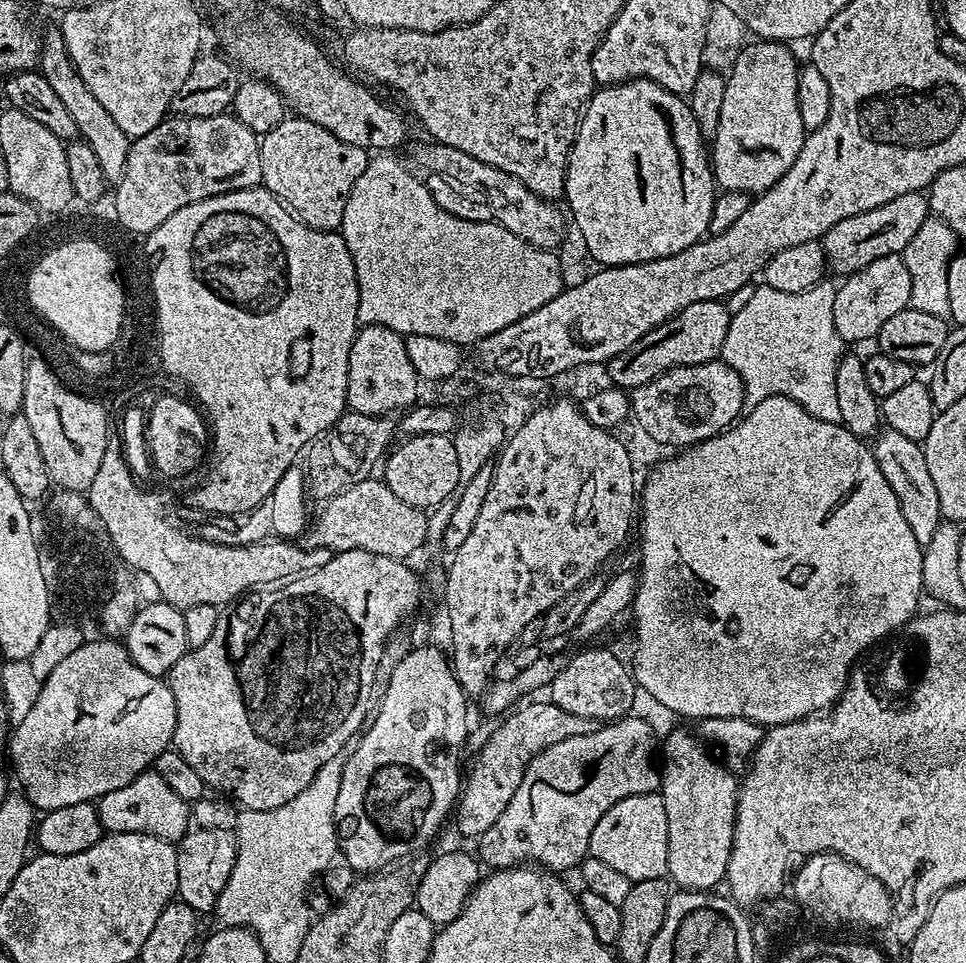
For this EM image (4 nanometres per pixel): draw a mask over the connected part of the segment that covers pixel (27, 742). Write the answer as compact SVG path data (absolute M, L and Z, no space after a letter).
M99 638L100 640L89 639L84 644L78 646L72 654L67 655L65 659L54 668L54 672L50 677L47 677L43 680L41 686L41 693L38 694L38 700L35 702L34 706L30 710L30 714L26 715L26 718L22 722L16 724L10 732L10 735L6 741L6 747L8 747L8 756L12 759L12 768L11 771L14 773L16 771L16 776L20 779L20 784L22 787L23 795L28 797L28 800L32 804L33 808L39 810L41 813L53 812L54 810L62 810L62 806L74 806L78 802L96 802L99 801L100 797L110 794L110 790L118 790L118 786L126 786L135 776L140 776L143 772L149 771L155 765L156 760L160 757L164 751L172 743L172 735L174 734L174 722L176 721L176 706L174 704L174 694L170 690L167 679L155 676L154 674L146 674L146 670L142 670L137 666L133 660L128 659L128 650L124 647L123 643L117 642L112 638Z

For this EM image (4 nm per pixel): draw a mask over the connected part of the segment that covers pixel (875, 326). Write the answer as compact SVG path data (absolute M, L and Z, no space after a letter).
M903 255L878 258L878 262L870 262L870 266L847 277L837 287L834 298L834 326L845 342L875 341L879 337L882 325L888 319L894 318L898 310L909 307L911 302L910 270L906 270Z

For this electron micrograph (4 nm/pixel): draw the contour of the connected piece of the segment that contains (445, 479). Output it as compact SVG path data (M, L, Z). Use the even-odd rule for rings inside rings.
M422 434L401 441L400 445L396 444L387 453L382 464L382 479L390 486L390 490L394 490L397 498L402 498L406 506L425 510L437 508L444 500L453 499L461 487L461 482L458 478L458 454L454 454L452 436Z

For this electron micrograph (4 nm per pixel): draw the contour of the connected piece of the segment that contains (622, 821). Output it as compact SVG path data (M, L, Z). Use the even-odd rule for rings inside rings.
M659 791L651 792L650 794L627 796L622 798L622 802L610 806L610 810L606 810L606 814L602 814L601 820L598 821L598 826L594 826L594 834L590 834L590 842L588 843L589 856L608 863L613 870L626 874L626 878L633 882L649 880L650 878L665 879L668 874L667 853L666 802L660 797Z

